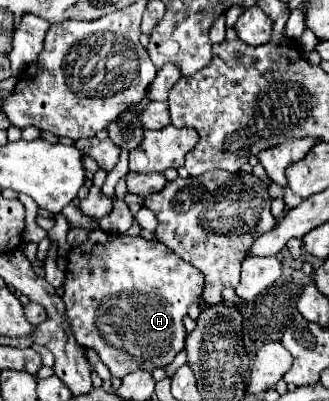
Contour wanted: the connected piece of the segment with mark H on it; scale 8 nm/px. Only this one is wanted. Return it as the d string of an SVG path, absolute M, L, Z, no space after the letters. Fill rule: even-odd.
M94 230L90 232L88 242L68 252L66 284L62 298L66 304L68 320L72 322L76 342L84 348L96 350L112 376L124 378L134 370L152 372L154 368L168 366L174 360L174 356L184 348L188 336L182 320L192 304L200 304L204 300L200 296L202 290L204 278L200 276L200 272L196 272L192 264L180 260L180 256L176 256L170 248L164 248L164 244L156 240L144 240L142 236Z

